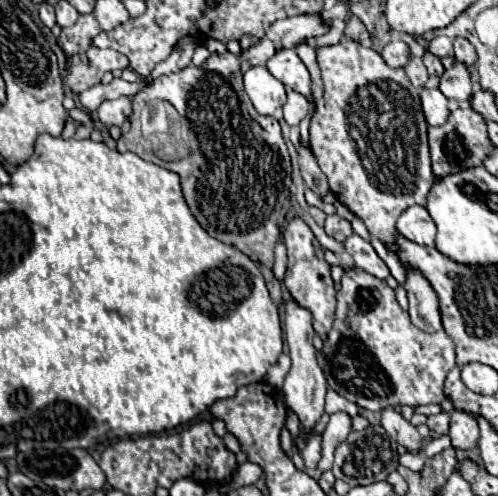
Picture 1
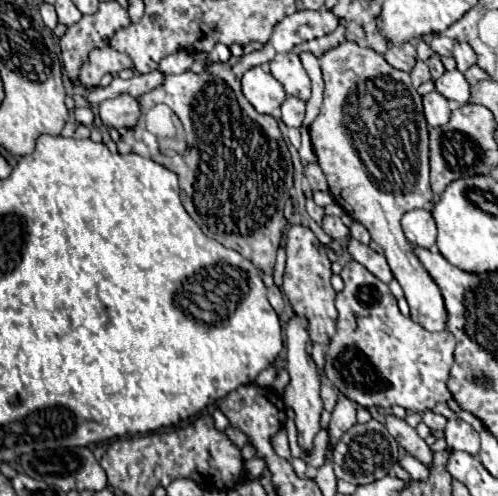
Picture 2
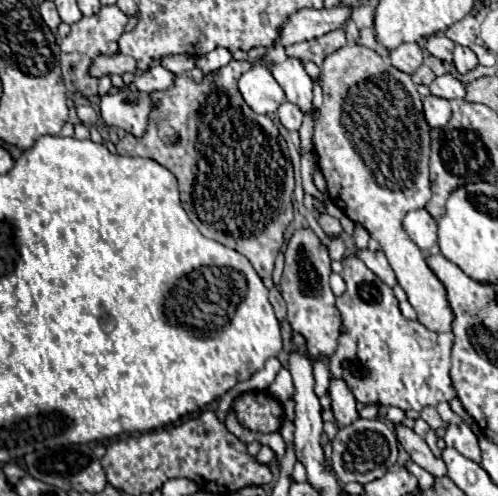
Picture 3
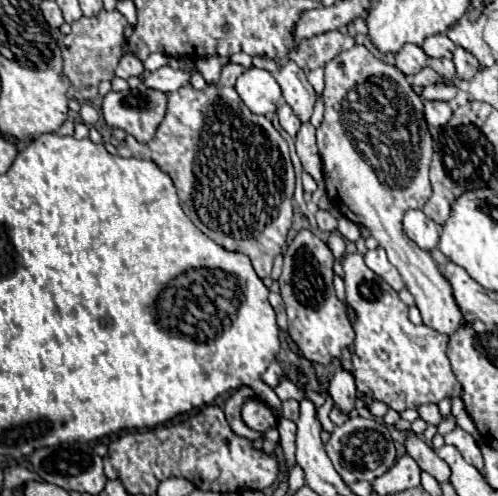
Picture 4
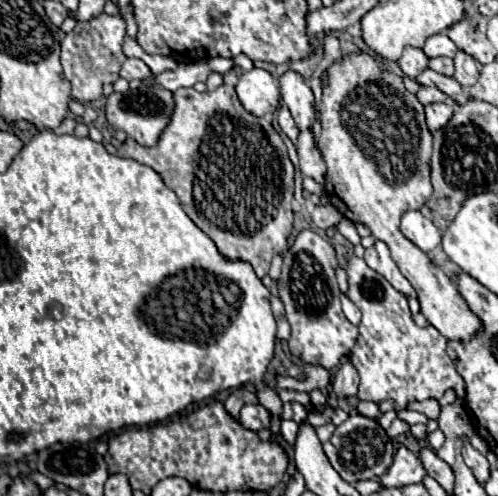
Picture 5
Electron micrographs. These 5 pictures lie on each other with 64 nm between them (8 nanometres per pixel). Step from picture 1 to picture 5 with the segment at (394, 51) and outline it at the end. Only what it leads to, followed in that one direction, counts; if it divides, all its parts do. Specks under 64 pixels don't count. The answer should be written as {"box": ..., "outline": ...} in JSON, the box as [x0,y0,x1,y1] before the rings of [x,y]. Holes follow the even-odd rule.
{"box":[398,46,428,78],"outline":[[[408,46],[408,48],[404,48],[404,52],[402,52],[400,60],[398,60],[398,66],[400,66],[404,76],[416,78],[422,70],[428,68],[428,56],[420,48]]]}

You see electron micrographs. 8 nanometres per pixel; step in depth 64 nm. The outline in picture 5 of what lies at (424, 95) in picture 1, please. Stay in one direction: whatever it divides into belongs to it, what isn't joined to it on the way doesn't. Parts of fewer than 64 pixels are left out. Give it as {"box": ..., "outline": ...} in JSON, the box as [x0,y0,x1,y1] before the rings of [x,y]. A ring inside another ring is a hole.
{"box":[426,104,452,132],"outline":[[[428,104],[426,106],[426,124],[430,132],[442,128],[452,118],[452,108],[448,104]]]}

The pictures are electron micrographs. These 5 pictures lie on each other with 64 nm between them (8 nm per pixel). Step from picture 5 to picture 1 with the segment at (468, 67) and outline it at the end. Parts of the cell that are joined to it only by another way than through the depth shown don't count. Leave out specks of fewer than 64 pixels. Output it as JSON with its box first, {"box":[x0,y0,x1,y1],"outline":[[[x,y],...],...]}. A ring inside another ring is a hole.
{"box":[454,38,476,66],"outline":[[[454,38],[454,56],[458,62],[462,62],[466,66],[472,66],[476,62],[474,46],[464,38]]]}

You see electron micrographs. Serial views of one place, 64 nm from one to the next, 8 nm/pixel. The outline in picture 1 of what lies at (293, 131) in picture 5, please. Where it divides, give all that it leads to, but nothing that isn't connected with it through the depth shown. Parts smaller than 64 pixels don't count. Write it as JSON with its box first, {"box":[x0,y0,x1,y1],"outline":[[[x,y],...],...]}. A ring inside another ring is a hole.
{"box":[284,88,308,126],"outline":[[[290,88],[286,92],[288,92],[288,100],[284,104],[284,120],[290,126],[296,126],[308,114],[308,100],[306,96],[300,96],[300,92],[292,92]]]}

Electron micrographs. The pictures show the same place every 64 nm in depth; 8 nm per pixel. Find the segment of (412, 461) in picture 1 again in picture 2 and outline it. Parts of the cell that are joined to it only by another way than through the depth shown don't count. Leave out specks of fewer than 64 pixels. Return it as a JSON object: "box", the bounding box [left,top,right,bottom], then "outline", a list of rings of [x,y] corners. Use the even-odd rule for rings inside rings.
{"box":[400,454,428,480],"outline":[[[406,454],[406,456],[400,460],[400,466],[402,466],[412,478],[416,478],[416,480],[426,480],[426,478],[428,478],[428,468],[426,468],[420,460],[416,460],[414,456],[410,456],[410,454]]]}

